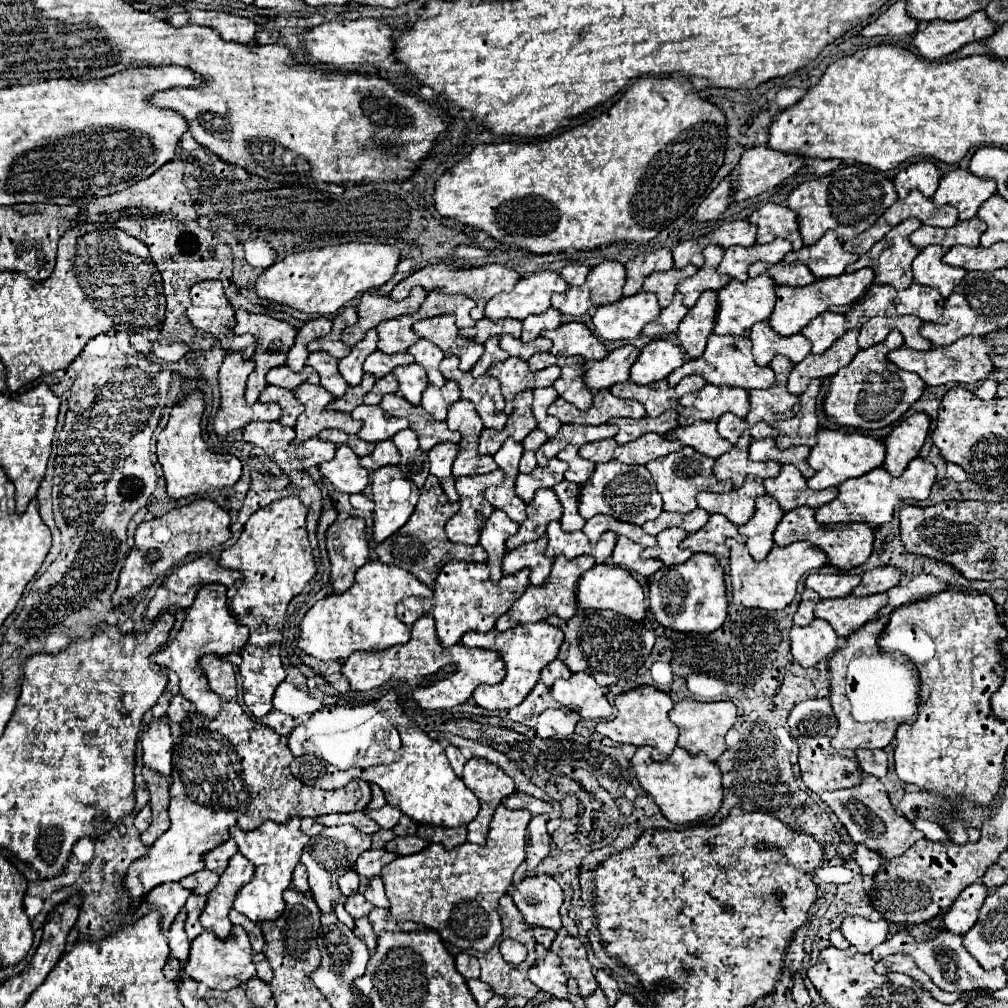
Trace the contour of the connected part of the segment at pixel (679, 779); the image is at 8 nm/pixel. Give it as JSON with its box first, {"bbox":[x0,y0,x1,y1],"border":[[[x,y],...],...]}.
{"bbox":[632,746,722,824],"border":[[[640,746],[632,758],[632,768],[642,788],[654,798],[662,814],[674,824],[698,822],[712,818],[722,804],[722,772],[716,762],[710,762],[702,754],[688,754],[684,748],[676,748],[664,762],[654,762],[650,750]]]}

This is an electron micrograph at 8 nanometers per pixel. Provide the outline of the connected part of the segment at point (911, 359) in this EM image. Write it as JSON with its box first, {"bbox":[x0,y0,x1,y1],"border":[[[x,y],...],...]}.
{"bbox":[888,336,992,386],"border":[[[964,336],[956,340],[950,346],[934,346],[928,352],[916,352],[908,346],[902,346],[898,350],[892,350],[888,354],[888,360],[900,366],[902,370],[916,372],[928,386],[940,386],[940,384],[974,384],[978,380],[984,380],[992,372],[992,360],[990,360],[990,350],[980,336]]]}

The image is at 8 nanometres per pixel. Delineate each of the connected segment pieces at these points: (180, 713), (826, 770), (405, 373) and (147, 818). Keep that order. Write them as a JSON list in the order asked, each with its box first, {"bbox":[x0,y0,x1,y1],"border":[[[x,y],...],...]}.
[{"bbox":[168,694,196,724],"border":[[[176,694],[168,706],[168,718],[172,722],[182,724],[186,718],[192,718],[192,716],[196,716],[194,704],[190,704],[182,694]]]},{"bbox":[788,698,924,860],"border":[[[828,698],[800,702],[790,712],[788,724],[790,734],[800,742],[798,764],[802,770],[802,782],[832,808],[856,844],[866,844],[868,848],[880,852],[884,860],[890,860],[894,856],[902,856],[910,846],[914,846],[914,842],[924,838],[924,834],[916,830],[910,820],[898,816],[898,812],[892,808],[884,784],[858,768],[854,752],[832,748],[830,740],[836,734],[838,722]]]},{"bbox":[392,364,428,404],"border":[[[408,364],[408,366],[398,366],[392,370],[392,374],[398,378],[400,382],[400,394],[412,402],[412,404],[420,404],[422,392],[428,386],[428,376],[426,370],[420,364]]]},{"bbox":[134,806,152,830],"border":[[[144,806],[140,812],[138,812],[138,816],[136,816],[136,820],[134,820],[134,826],[138,828],[138,830],[146,830],[148,826],[150,826],[150,822],[152,822],[152,812],[150,812],[150,806]]]}]

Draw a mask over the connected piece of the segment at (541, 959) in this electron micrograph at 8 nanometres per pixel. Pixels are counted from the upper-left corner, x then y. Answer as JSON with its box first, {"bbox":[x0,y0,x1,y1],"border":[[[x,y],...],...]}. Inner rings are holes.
{"bbox":[528,946,568,998],"border":[[[536,946],[536,962],[534,966],[528,970],[528,978],[544,992],[552,994],[554,998],[566,998],[566,980],[568,974],[560,968],[560,960],[554,952],[546,950],[544,946]]]}

